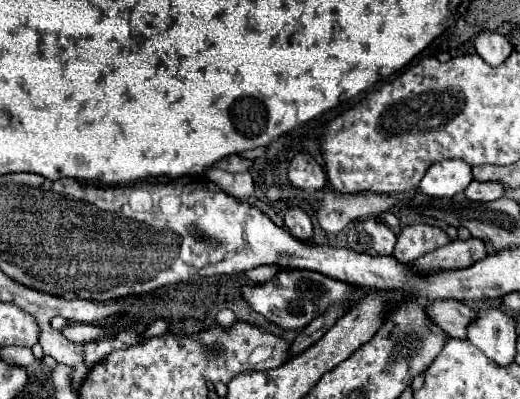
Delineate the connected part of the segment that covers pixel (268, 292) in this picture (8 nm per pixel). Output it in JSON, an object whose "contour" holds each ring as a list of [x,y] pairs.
{"contour":[[[281,271],[273,279],[259,283],[259,285],[245,285],[241,287],[241,297],[247,301],[247,305],[265,315],[269,321],[277,323],[281,329],[301,329],[307,323],[311,323],[329,303],[335,303],[337,299],[345,299],[349,295],[349,283],[341,283],[333,277],[315,273],[315,271]]]}

